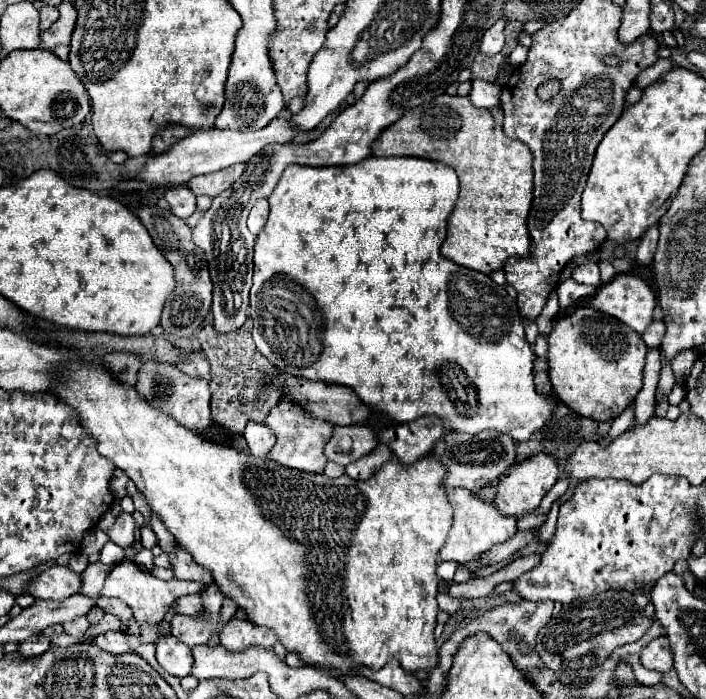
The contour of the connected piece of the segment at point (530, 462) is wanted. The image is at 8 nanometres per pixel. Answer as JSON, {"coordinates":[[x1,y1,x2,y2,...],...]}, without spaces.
{"coordinates":[[545,453,533,455,531,459,525,459,521,463,513,465,511,473,499,481,497,495,495,495,495,507,501,515,515,515,515,517,523,511,537,509,541,499,555,485,557,479,559,479,559,469,557,469,557,463,553,461,553,457,549,457]]}

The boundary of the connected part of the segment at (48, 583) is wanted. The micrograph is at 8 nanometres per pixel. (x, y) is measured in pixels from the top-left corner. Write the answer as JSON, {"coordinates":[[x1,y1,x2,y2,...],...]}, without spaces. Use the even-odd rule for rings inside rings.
{"coordinates":[[53,565,31,577,25,593,37,599,61,601,79,591,79,575,69,571,69,567]]}

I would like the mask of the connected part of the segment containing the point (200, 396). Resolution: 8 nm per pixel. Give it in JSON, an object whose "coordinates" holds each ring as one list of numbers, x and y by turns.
{"coordinates":[[143,361,139,369,139,383,135,385,137,391,155,407,163,409,167,415,171,415,177,423,191,431,201,431,211,425,211,413,209,413,209,381,191,377,181,373,175,365,169,363,159,363,159,361]]}

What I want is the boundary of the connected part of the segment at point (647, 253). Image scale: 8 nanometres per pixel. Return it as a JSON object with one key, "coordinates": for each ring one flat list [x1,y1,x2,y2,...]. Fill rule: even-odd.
{"coordinates":[[653,225,647,229,647,233,641,237,641,243,639,243,639,251,637,251,637,261,643,263,643,265,649,265,653,255,655,255,655,249,657,249,657,239,659,239,659,227]]}

